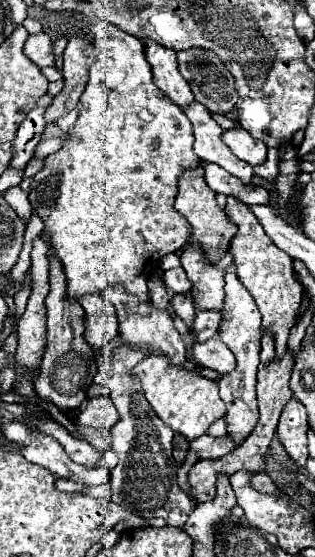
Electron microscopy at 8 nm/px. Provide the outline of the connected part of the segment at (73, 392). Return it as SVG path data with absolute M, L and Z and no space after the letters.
M48 252L50 258L50 292L46 296L46 344L44 354L38 366L38 376L34 380L36 394L42 400L52 402L58 410L68 412L78 408L86 400L84 386L92 384L94 374L98 372L96 354L84 342L84 308L78 302L66 300L66 278L62 274L62 264Z

